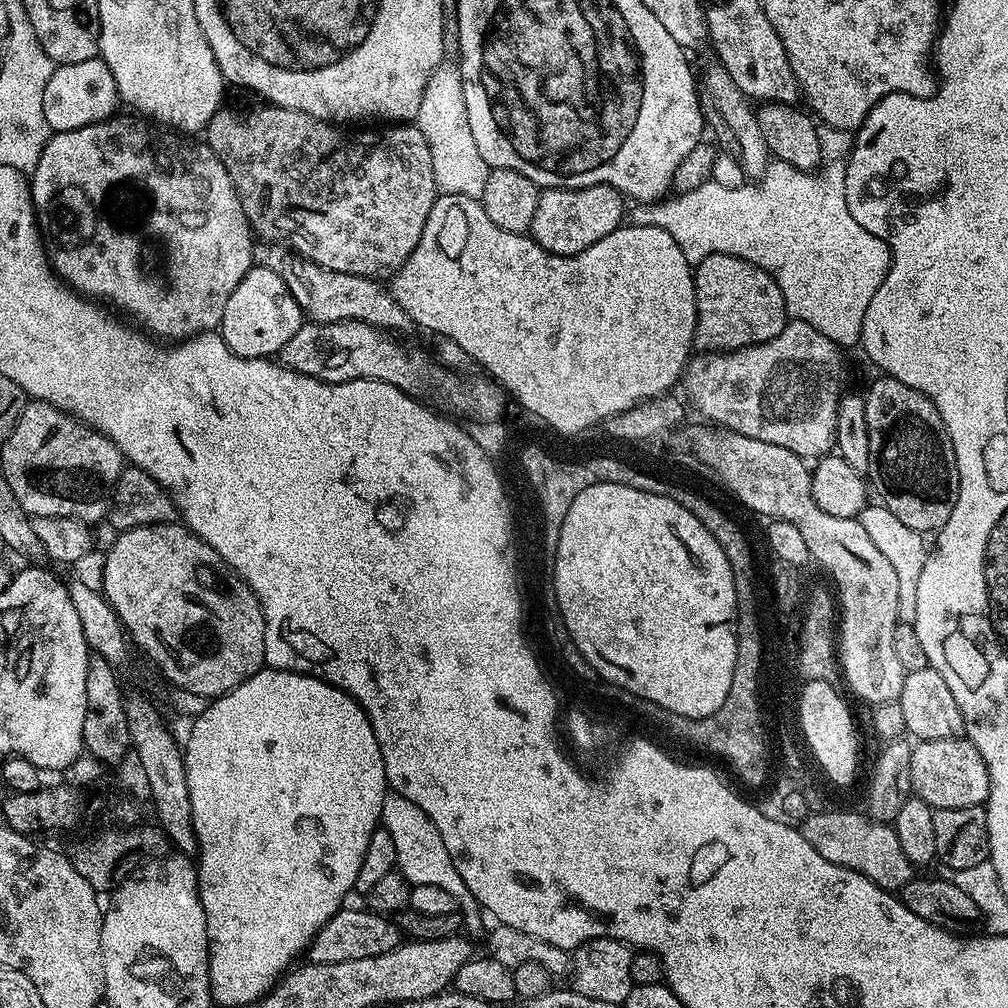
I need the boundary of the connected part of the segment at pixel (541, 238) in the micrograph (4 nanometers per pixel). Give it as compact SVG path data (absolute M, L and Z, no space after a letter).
M599 184L598 186L590 186L589 188L550 188L541 191L540 197L538 198L538 210L534 210L534 222L530 229L530 235L536 243L540 244L547 250L548 253L554 256L573 256L578 254L582 250L586 250L590 246L594 246L594 242L598 242L602 238L606 238L606 234L610 234L615 228L621 227L623 218L626 216L626 208L624 212L624 204L626 204L626 198L621 194L617 188L612 188L608 184Z

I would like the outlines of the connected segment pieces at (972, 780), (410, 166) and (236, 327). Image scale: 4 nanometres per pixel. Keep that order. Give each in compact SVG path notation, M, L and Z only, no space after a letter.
M967 738L922 740L913 747L910 760L910 788L933 810L937 808L974 808L987 805L990 778L988 767Z
M222 106L210 118L202 136L208 149L226 166L226 174L230 174L230 182L240 199L242 210L248 219L248 226L257 237L277 236L277 241L283 242L289 249L295 250L303 259L313 260L320 268L330 272L341 272L346 275L356 275L371 278L391 277L400 271L400 267L410 258L414 246L418 246L418 238L422 238L426 218L434 206L438 195L436 179L434 178L434 162L430 158L430 146L420 129L415 126L384 126L381 132L360 132L357 136L347 136L347 131L333 126L327 120L316 120L313 116L302 114L298 110L278 108L275 106L260 106L249 112L239 112L236 108Z
M253 266L234 286L234 294L226 302L226 310L220 319L219 335L223 336L229 351L246 360L263 360L275 357L298 334L306 317L298 302L290 294L286 282L274 274L274 270Z

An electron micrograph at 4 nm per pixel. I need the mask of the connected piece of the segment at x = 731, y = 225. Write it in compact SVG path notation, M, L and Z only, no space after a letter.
M825 123L817 127L816 133L822 161L818 174L799 172L797 168L773 159L762 179L755 186L748 186L752 188L719 184L719 179L713 178L698 186L698 190L679 193L672 198L676 200L664 198L659 202L637 203L633 212L631 209L630 220L633 224L649 224L666 230L693 266L710 254L730 254L770 273L778 290L782 290L789 317L845 348L861 341L866 309L886 278L892 253L884 241L874 238L854 222L846 206L846 166L852 153L853 133Z

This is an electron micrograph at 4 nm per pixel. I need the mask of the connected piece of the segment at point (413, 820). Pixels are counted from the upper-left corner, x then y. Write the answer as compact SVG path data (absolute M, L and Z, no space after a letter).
M395 794L385 795L380 824L394 840L396 868L409 885L434 886L450 894L451 898L456 900L463 927L465 929L468 927L467 935L472 938L482 935L484 932L483 918L485 919L482 915L482 906L476 900L476 896L470 894L466 882L462 882L460 872L454 866L454 862L446 850L446 842L442 838L442 834L438 834L436 824L430 822L430 818L426 814L422 814L422 810L418 806L414 806L412 800Z

